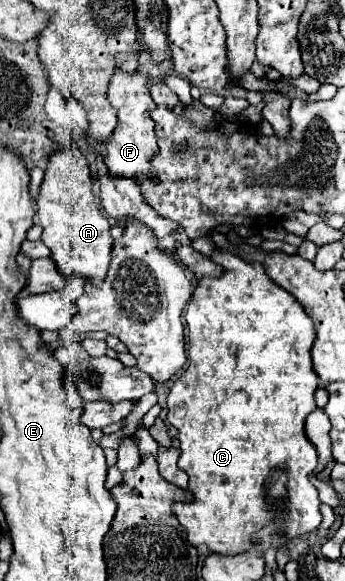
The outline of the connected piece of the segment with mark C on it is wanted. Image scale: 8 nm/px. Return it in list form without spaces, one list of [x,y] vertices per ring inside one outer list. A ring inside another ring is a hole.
[[[223,248],[214,249],[211,258],[214,259],[215,263],[224,267],[226,271],[220,277],[202,277],[198,281],[196,291],[192,293],[192,299],[190,299],[188,311],[186,311],[188,345],[190,345],[188,347],[188,359],[190,359],[190,363],[186,367],[186,373],[174,383],[174,387],[168,395],[168,423],[174,425],[180,433],[178,439],[180,439],[182,455],[180,455],[178,467],[188,473],[188,477],[190,477],[188,489],[194,493],[194,501],[188,503],[188,505],[174,505],[174,513],[180,521],[180,525],[186,529],[188,539],[194,547],[206,545],[206,549],[210,553],[236,555],[236,553],[242,553],[248,547],[252,547],[252,539],[260,539],[258,553],[262,555],[272,545],[280,547],[280,545],[290,543],[292,537],[314,531],[322,521],[322,515],[318,511],[318,505],[320,505],[318,491],[310,483],[310,475],[312,475],[314,467],[318,465],[318,453],[314,451],[314,447],[308,443],[308,439],[304,435],[304,419],[306,419],[308,413],[312,413],[316,409],[314,391],[318,389],[318,377],[314,375],[312,355],[310,355],[314,339],[316,339],[316,331],[314,331],[312,319],[308,319],[302,305],[266,275],[264,265],[248,263],[240,256],[229,252]]]

